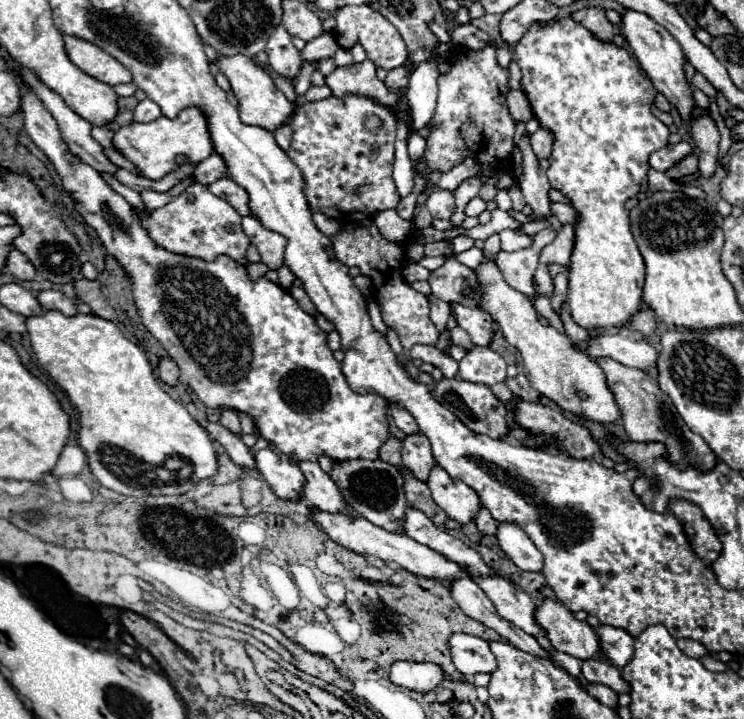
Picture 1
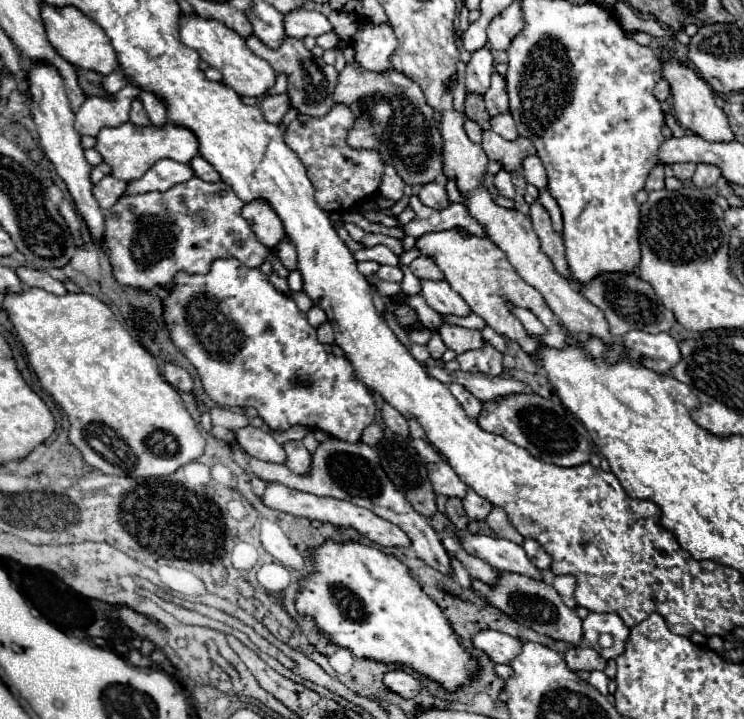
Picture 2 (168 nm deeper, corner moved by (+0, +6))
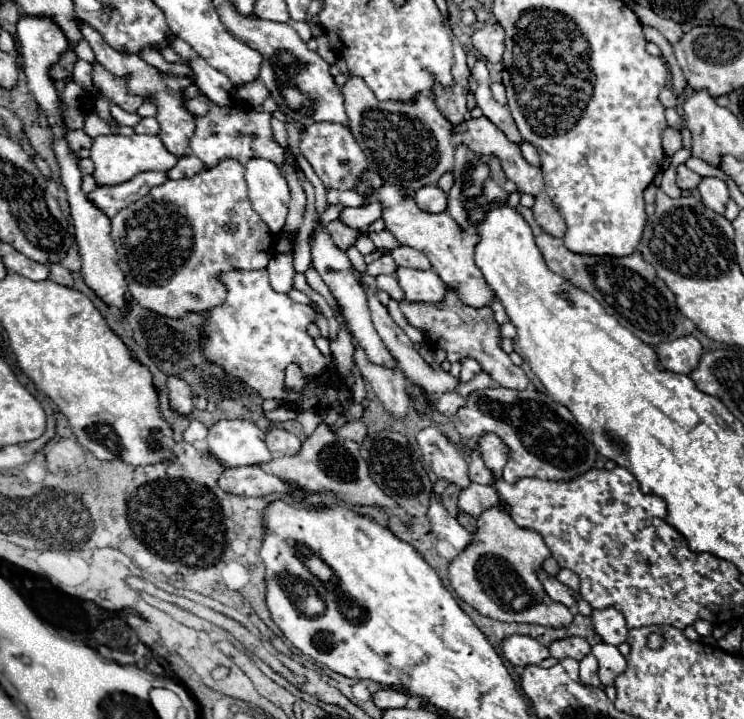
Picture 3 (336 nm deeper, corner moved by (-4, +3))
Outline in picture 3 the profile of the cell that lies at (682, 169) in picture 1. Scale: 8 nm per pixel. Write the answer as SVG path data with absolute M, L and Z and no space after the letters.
M685 165L677 167L677 185L681 189L695 189L701 183L701 175L693 173L691 169L687 169Z

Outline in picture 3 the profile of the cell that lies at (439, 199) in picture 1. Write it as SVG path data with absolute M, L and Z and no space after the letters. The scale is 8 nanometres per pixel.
M427 185L415 193L415 203L427 213L443 213L447 209L447 195L439 187Z

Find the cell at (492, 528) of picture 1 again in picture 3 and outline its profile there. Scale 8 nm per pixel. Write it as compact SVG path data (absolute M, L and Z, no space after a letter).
M471 483L469 489L463 489L459 495L459 509L469 513L471 517L479 517L483 511L495 507L499 503L499 495L491 485Z

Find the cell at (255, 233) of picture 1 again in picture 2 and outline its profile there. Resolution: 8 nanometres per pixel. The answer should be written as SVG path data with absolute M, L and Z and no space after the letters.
M255 198L253 202L247 202L243 206L243 218L251 222L253 232L267 248L277 246L285 236L281 218L263 198Z

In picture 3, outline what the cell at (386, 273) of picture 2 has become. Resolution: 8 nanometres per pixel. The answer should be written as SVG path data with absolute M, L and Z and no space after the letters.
M389 255L379 257L377 261L373 261L367 267L367 273L373 275L373 277L379 277L379 275L395 275L395 271L397 271L397 263Z

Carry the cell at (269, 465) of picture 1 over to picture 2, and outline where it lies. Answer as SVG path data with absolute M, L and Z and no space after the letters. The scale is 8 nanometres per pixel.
M243 426L235 430L235 438L229 444L233 450L241 450L257 460L285 464L285 450L281 444L275 442L275 438L255 426Z

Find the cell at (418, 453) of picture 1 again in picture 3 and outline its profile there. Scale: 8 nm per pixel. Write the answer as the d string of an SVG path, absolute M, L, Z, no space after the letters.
M359 347L355 349L353 361L361 369L363 377L371 383L385 411L393 415L397 421L403 421L407 417L407 407L409 407L409 401L405 397L405 387L403 387L405 385L403 371L401 369L381 369L379 365L369 363L363 349Z

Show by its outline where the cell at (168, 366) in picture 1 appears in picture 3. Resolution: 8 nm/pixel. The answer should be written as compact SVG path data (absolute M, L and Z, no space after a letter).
M169 377L167 381L169 385L169 399L171 399L171 407L175 411L181 411L181 413L191 413L193 411L193 391L191 391L191 385L181 379L181 377Z

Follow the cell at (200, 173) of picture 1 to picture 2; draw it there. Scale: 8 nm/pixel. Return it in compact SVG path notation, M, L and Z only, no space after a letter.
M161 160L153 164L141 178L127 182L125 194L145 194L145 192L165 192L181 182L187 182L193 178L193 170L189 164L173 162L173 160Z

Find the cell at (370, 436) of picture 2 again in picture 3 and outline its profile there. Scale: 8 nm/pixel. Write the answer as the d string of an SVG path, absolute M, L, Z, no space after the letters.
M351 421L351 423L345 423L343 429L339 431L341 437L347 437L347 439L353 439L357 443L363 443L365 437L367 437L367 425L363 421Z

